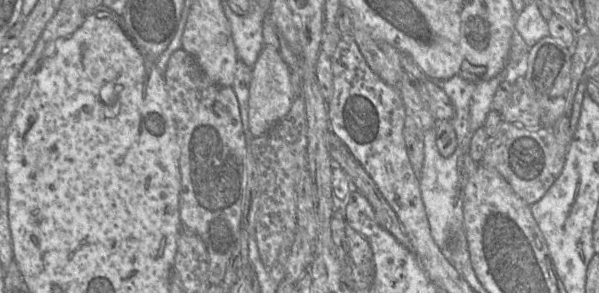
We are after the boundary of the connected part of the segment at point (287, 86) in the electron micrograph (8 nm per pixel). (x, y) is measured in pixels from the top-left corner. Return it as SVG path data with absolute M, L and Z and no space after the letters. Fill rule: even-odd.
M264 45L251 70L248 122L252 137L263 135L275 122L287 114L293 101L294 92L288 66L273 47Z

